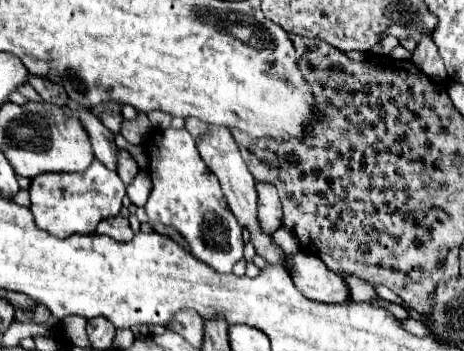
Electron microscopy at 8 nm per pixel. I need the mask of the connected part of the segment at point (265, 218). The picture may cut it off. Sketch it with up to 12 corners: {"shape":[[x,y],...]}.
{"shape":[[256,182],[258,220],[266,234],[282,226],[282,204],[268,182]]}

